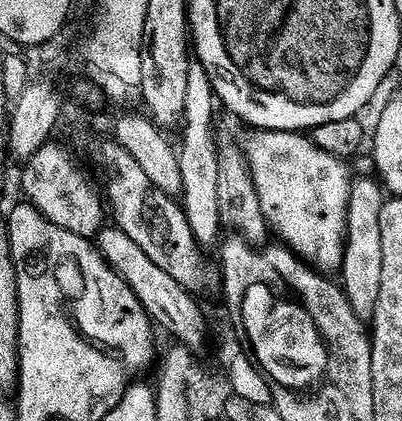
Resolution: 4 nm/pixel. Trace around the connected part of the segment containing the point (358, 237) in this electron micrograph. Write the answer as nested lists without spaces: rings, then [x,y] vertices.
[[[354,179],[349,187],[347,222],[345,223],[345,260],[348,263],[343,268],[343,273],[345,272],[343,287],[345,297],[351,302],[355,314],[362,318],[372,317],[377,305],[383,256],[383,244],[379,242],[379,210],[386,197],[383,195],[382,185],[376,179],[373,180]]]

